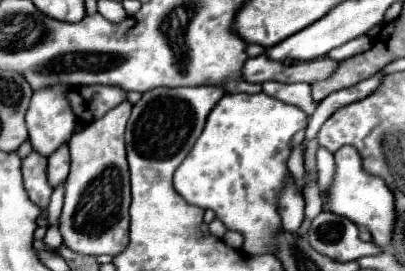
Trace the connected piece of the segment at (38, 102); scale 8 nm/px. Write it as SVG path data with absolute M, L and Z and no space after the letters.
M52 86L34 92L26 112L28 140L34 152L50 156L66 144L76 128L76 116L66 100L68 86Z

